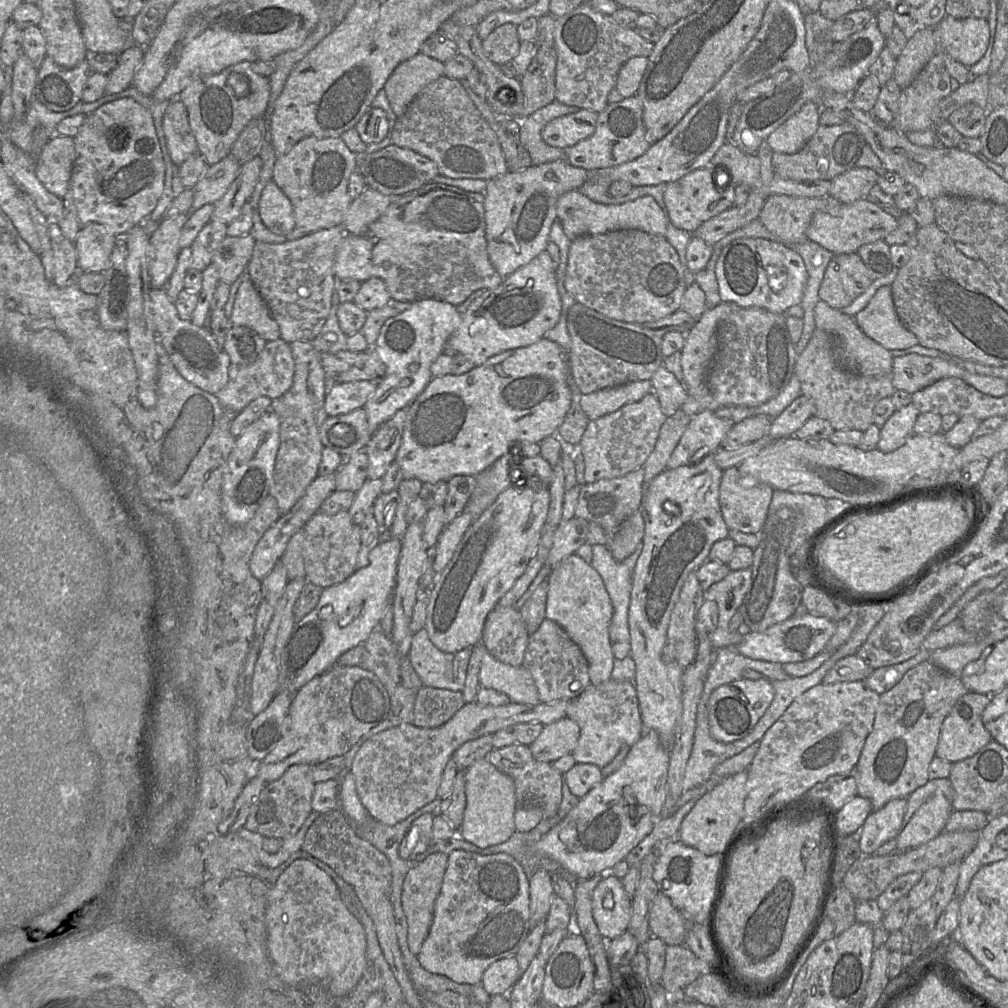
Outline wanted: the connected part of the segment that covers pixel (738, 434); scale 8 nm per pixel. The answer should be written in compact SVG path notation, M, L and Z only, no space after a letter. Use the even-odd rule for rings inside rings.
M764 414L745 418L733 425L722 440L720 448L734 449L768 436L772 420L773 418Z

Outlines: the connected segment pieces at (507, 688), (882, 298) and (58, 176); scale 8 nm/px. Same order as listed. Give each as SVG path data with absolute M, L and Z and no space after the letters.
M482 649L479 684L505 693L511 702L524 705L540 703L539 693L530 671L524 667L511 666L494 658Z
M891 285L882 286L871 298L868 305L853 318L862 332L885 349L904 350L918 345L917 337L901 322L893 303Z
M54 135L36 161L36 175L48 192L63 198L70 190L76 158L74 139Z

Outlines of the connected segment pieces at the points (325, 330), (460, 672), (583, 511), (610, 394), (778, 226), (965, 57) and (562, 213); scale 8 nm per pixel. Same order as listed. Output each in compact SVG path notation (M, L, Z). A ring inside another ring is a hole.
M337 285L332 292L330 312L324 325L317 336L309 341L319 354L337 353L346 349L347 335L340 329L337 318L337 308L340 302L336 290Z
M423 627L413 635L408 657L423 686L462 691L470 655L470 647L455 653L439 650Z
M640 468L622 477L583 484L580 488L574 516L601 526L610 542L622 523L641 507L643 480L644 472Z
M650 380L630 382L589 394L582 394L580 406L589 421L592 421L612 413L626 404L641 400L651 391L652 384Z
M773 194L766 198L758 219L785 245L799 243L806 238L812 217L841 205L831 196L808 198Z
M946 15L939 25L945 51L963 65L967 67L974 65L987 51L990 37L987 20L982 18L956 19Z
M570 190L558 198L556 215L561 222L563 232L570 241L582 235L603 234L621 229L637 229L664 237L666 233L666 221L663 212L651 196L642 196L623 204L607 205L590 200L579 190Z

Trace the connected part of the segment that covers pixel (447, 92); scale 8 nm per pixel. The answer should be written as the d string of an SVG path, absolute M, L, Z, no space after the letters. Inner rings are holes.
M445 75L426 85L415 96L404 114L396 119L391 144L429 158L437 164L440 175L454 179L488 181L508 171L495 129L483 118L461 82Z

